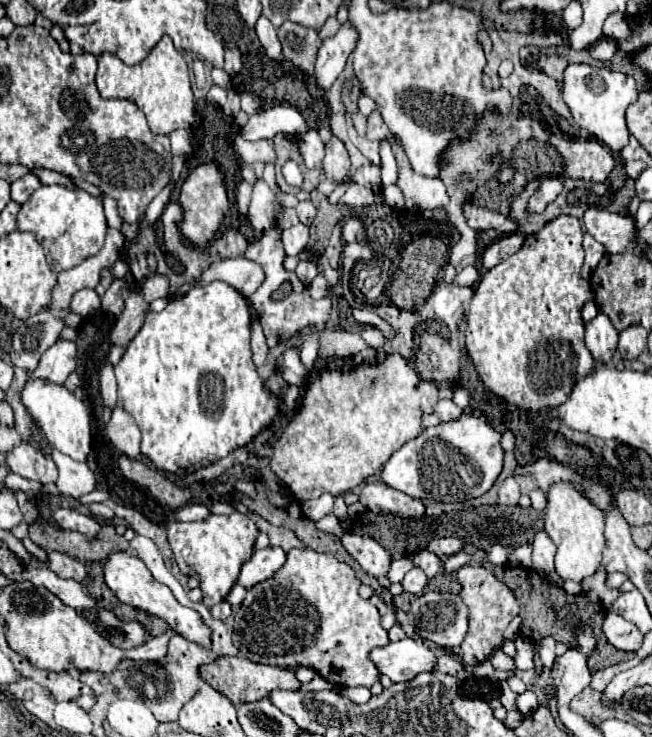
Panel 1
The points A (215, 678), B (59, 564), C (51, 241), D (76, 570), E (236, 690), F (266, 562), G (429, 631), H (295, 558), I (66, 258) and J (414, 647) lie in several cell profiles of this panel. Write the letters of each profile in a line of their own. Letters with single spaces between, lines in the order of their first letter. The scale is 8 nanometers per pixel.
A E
B D
C I
F
G
H
J

